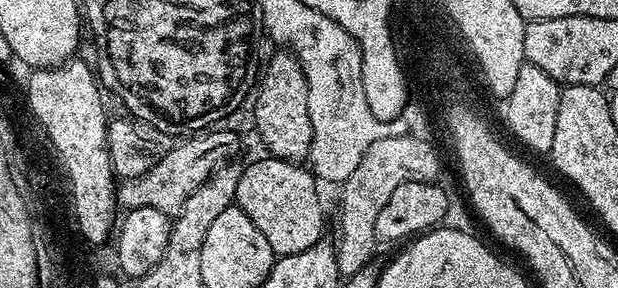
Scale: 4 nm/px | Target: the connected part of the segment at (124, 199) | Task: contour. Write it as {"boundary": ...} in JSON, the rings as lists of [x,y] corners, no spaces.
{"boundary":[[[222,129],[211,130],[205,136],[207,139],[202,143],[203,151],[198,151],[198,143],[194,140],[197,138],[183,138],[181,141],[175,142],[178,144],[163,159],[155,158],[152,169],[148,169],[148,173],[144,173],[139,179],[121,180],[116,187],[117,202],[121,206],[123,203],[126,211],[151,207],[160,209],[165,215],[177,216],[184,201],[188,201],[188,197],[192,197],[192,193],[196,193],[196,189],[200,189],[200,185],[204,185],[204,181],[217,167],[221,167],[233,156],[230,154],[233,153],[234,146],[238,143],[237,133],[218,130]]]}

